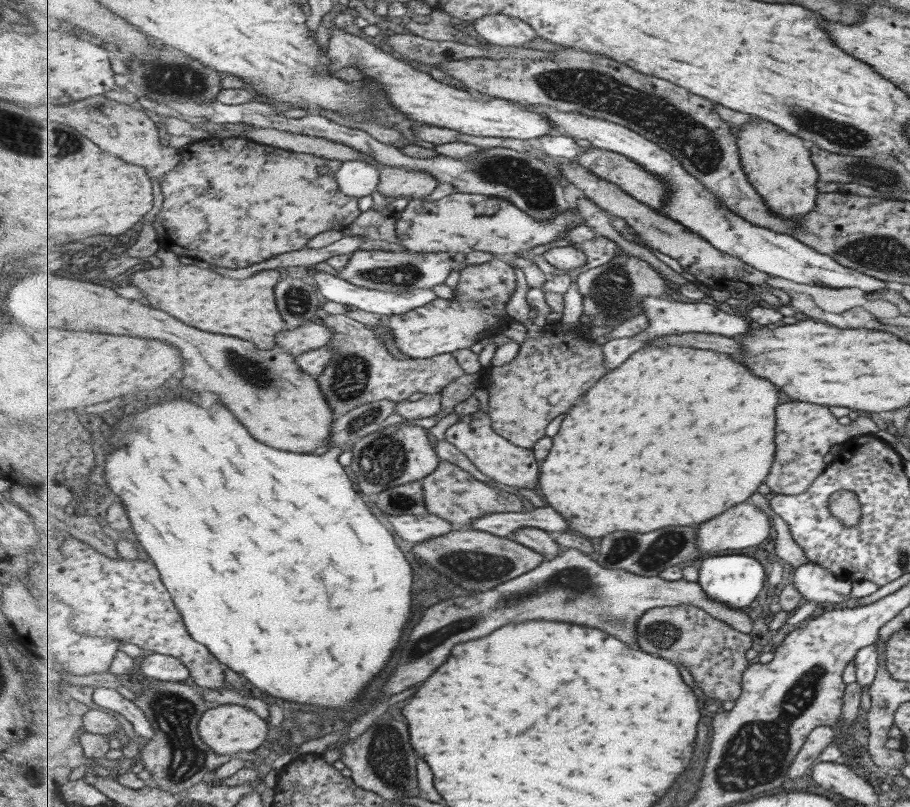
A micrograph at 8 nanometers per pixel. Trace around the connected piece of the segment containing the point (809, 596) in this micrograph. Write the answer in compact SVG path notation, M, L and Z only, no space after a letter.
M813 563L796 567L793 583L806 601L841 604L849 600L851 581L838 579L828 570Z

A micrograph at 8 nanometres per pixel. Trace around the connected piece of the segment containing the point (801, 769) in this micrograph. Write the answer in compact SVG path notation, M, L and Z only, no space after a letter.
M817 726L813 728L807 738L805 744L801 747L800 753L797 754L793 764L789 767L787 778L797 780L801 776L805 776L805 770L810 768L811 762L816 761L819 753L830 744L834 744L834 733L837 733L836 728L830 726Z

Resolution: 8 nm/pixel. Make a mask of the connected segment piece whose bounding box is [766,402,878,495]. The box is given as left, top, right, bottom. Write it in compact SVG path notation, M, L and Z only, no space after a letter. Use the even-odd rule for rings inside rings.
M787 402L777 408L776 460L766 484L777 495L803 494L805 489L823 473L826 468L821 458L827 454L833 444L841 443L860 434L875 433L877 426L863 414L842 425L831 415L825 406L807 404L807 402Z

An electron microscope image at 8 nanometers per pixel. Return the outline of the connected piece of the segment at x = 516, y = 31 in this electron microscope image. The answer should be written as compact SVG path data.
M488 14L478 18L470 28L489 45L502 48L525 46L539 37L539 33L524 20L506 14Z

